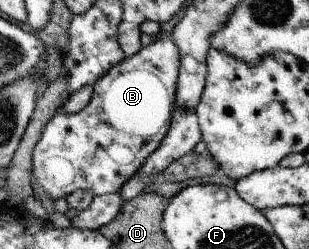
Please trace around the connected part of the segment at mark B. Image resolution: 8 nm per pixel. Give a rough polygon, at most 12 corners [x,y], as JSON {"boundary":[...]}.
{"boundary":[[164,36],[60,110],[31,157],[56,201],[115,194],[161,147],[181,48]]}

